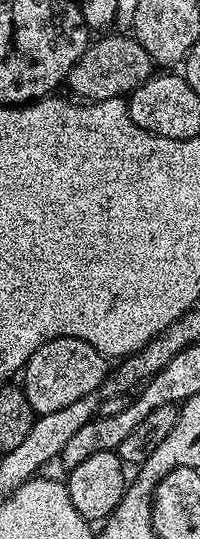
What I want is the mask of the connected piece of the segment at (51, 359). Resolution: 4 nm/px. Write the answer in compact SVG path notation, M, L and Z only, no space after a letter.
M58 338L41 344L41 348L29 356L21 371L21 385L36 415L52 414L96 393L108 373L108 359L99 354L97 348L85 344L85 340Z

